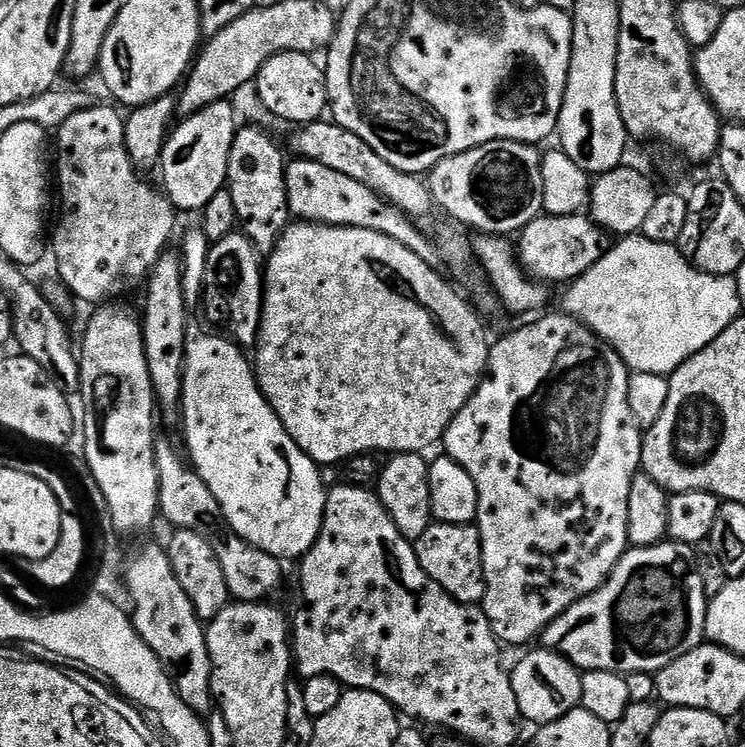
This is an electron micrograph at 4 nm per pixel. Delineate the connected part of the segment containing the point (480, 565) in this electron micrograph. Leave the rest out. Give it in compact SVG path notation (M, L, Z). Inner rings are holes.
M429 523L428 529L415 541L414 547L422 570L426 570L426 574L434 582L438 582L438 586L442 586L445 592L449 592L456 600L462 604L479 605L484 599L484 555L482 554L482 542L480 541L479 527L472 524L437 524Z

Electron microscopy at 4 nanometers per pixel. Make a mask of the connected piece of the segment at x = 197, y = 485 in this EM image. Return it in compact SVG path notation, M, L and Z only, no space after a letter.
M164 438L156 441L156 469L158 470L158 486L160 487L161 517L165 516L176 530L197 532L206 542L210 542L210 550L218 558L228 579L228 591L240 602L264 602L280 584L281 561L266 554L261 548L248 544L236 532L228 527L228 520L220 503L206 486L206 482L186 463L185 457L176 453L176 448Z

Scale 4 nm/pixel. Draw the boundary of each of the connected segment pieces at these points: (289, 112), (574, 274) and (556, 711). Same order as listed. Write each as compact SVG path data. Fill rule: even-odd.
M282 52L261 67L254 81L254 89L270 115L288 124L307 126L317 123L323 117L320 115L329 111L324 69L312 60L313 57L306 53Z
M541 214L519 233L518 263L529 277L540 282L564 280L571 282L583 276L598 262L605 247L605 233L587 215L549 216Z
M543 646L537 647L537 652L528 652L516 664L516 669L511 669L514 694L518 698L520 712L525 721L533 725L549 724L562 718L570 710L581 707L582 686L580 678L581 669L560 655L555 650Z

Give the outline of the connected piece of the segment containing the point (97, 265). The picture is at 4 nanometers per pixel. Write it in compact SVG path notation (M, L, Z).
M97 106L92 109L82 109L74 114L64 125L58 129L60 135L60 200L64 203L64 213L60 216L60 225L56 228L56 233L50 236L50 252L56 255L56 272L60 275L60 280L77 296L80 300L89 300L92 306L99 305L107 301L124 283L136 284L140 279L143 281L155 269L160 257L165 255L168 243L172 240L172 231L176 228L177 209L173 208L167 196L156 192L147 184L145 177L137 172L135 166L130 162L130 154L126 150L124 141L125 117L119 116L110 106Z

